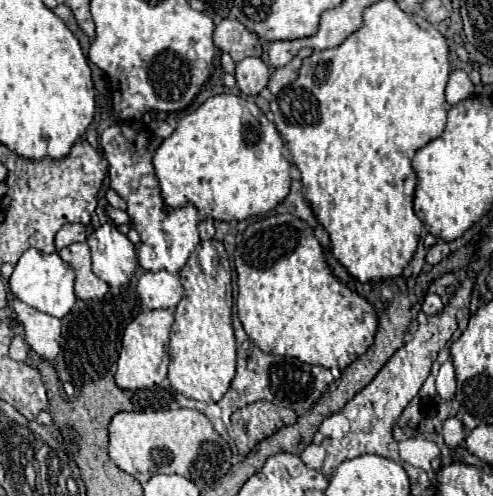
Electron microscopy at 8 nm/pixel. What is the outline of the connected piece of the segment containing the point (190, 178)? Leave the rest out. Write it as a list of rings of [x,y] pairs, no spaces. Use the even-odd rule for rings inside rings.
[[[218,94],[208,98],[198,110],[186,114],[170,138],[166,138],[156,150],[154,172],[160,182],[164,204],[170,208],[184,206],[192,202],[203,216],[210,216],[199,224],[200,239],[213,239],[213,220],[230,222],[246,220],[250,216],[262,216],[276,208],[288,194],[292,186],[290,162],[284,156],[284,140],[276,126],[264,116],[264,112],[254,104],[236,94]]]

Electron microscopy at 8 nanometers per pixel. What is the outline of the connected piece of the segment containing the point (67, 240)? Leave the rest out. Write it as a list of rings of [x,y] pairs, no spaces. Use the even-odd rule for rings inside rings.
[[[66,224],[56,234],[56,250],[62,250],[64,246],[70,246],[74,242],[84,242],[88,238],[84,224]]]

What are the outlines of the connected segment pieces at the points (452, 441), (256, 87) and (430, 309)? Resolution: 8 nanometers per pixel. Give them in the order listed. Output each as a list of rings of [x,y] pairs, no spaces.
[[[452,416],[452,418],[448,418],[448,420],[444,422],[442,434],[444,434],[446,444],[448,444],[450,448],[456,448],[456,446],[466,438],[466,428],[464,428],[462,420],[458,420],[456,416]]]
[[[244,58],[236,64],[234,76],[244,96],[256,96],[266,88],[270,74],[260,58]]]
[[[428,294],[428,296],[424,298],[422,310],[424,310],[424,314],[428,314],[428,316],[436,316],[438,312],[442,312],[442,310],[444,310],[444,300],[442,300],[440,296]]]

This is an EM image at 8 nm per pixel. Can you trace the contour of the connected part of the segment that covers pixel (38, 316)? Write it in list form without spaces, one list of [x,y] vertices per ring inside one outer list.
[[[10,294],[10,300],[18,322],[24,326],[26,342],[32,346],[36,354],[40,354],[46,360],[52,360],[60,352],[62,322],[54,316],[38,312],[36,308],[26,306],[14,294]]]

